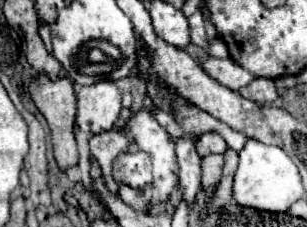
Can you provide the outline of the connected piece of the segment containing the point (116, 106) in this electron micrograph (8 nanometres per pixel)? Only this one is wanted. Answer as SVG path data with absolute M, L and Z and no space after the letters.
M99 81L81 87L77 93L77 125L85 133L113 129L121 113L121 91L113 81Z

